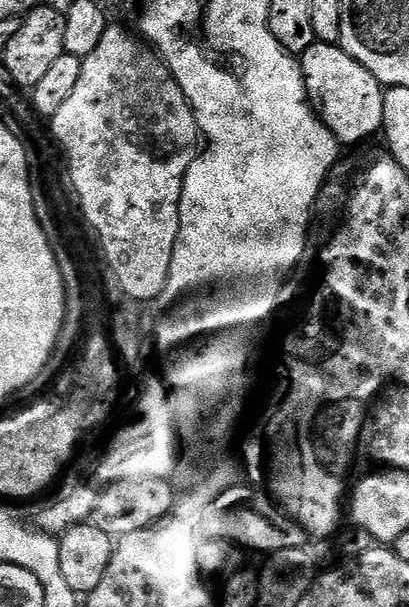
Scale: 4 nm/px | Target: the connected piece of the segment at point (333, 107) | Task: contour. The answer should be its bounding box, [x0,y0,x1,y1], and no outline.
[299,44,384,146]

